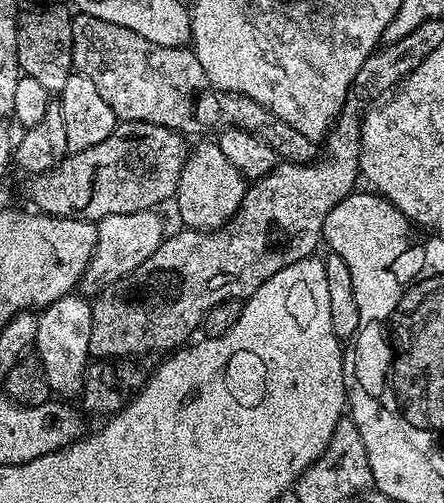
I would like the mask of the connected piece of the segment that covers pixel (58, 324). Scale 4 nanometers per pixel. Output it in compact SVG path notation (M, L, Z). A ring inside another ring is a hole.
M77 292L56 299L38 313L34 349L47 377L51 394L62 399L77 398L82 392L86 367L91 364L90 336L92 335L91 302Z

